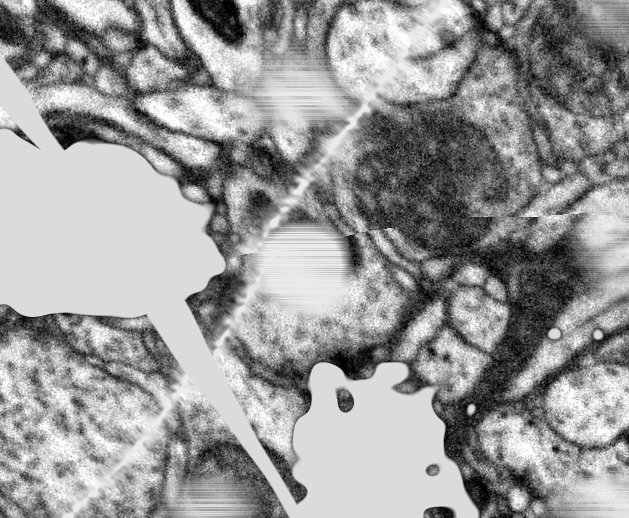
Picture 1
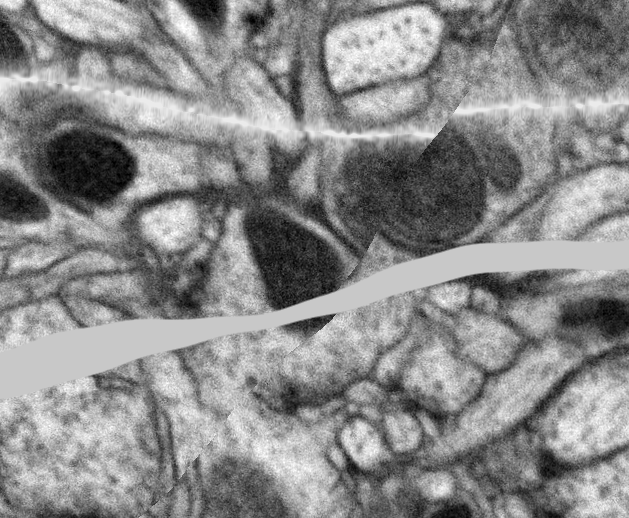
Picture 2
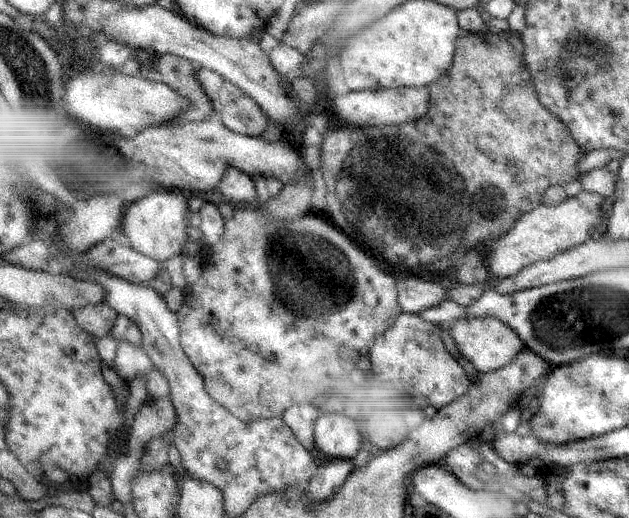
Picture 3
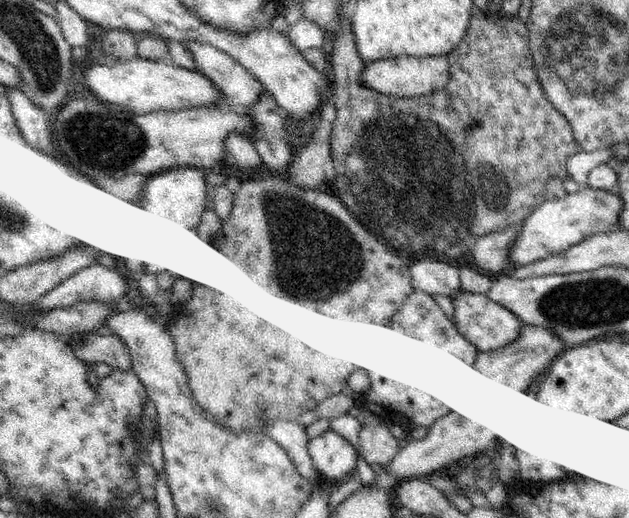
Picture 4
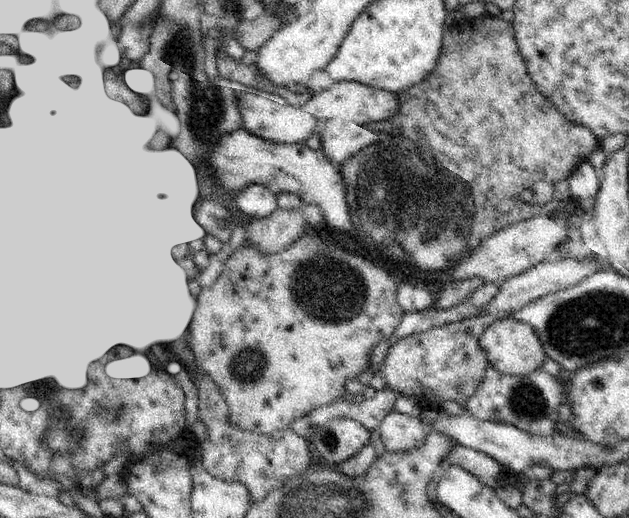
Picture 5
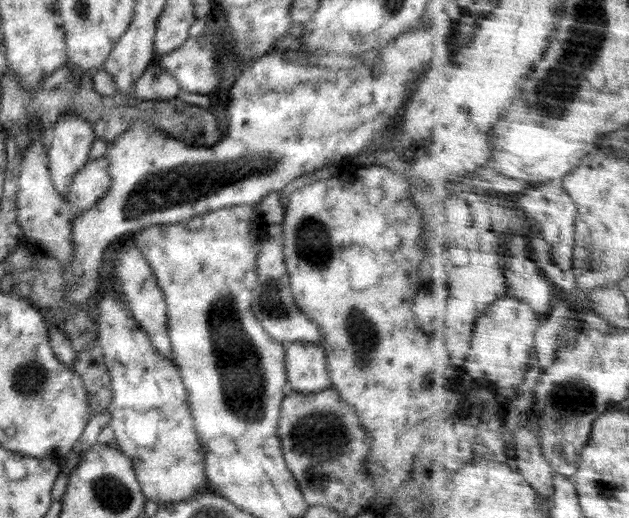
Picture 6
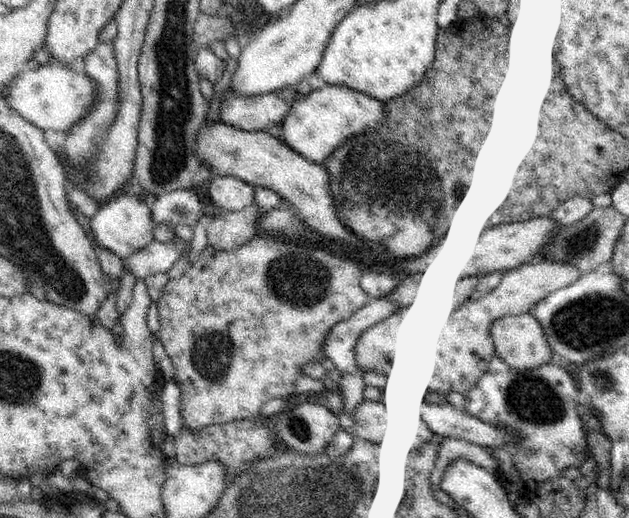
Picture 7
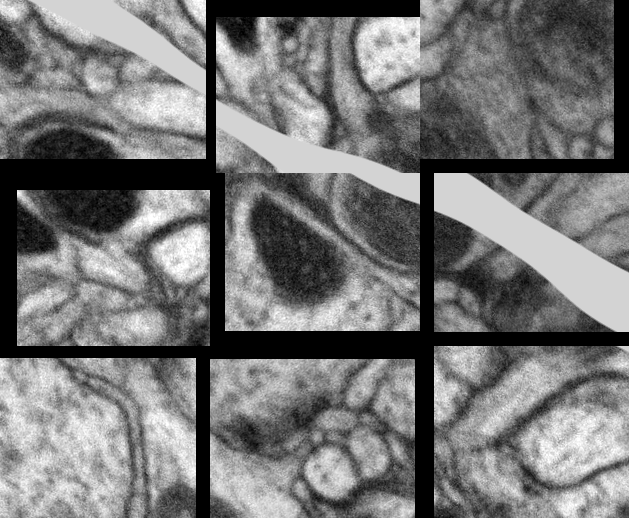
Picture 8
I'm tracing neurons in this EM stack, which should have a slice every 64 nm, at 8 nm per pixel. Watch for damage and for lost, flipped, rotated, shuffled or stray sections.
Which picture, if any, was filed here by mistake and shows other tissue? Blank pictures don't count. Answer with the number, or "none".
6

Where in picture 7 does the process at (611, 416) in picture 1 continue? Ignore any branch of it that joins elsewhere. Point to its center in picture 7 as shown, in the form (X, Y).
(623, 393)

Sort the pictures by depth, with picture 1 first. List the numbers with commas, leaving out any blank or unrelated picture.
1, 8, 2, 4, 3, 5, 7

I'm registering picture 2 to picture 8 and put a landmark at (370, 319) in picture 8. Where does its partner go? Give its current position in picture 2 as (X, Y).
(378, 328)

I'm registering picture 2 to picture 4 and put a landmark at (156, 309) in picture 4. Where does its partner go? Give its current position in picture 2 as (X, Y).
(160, 293)

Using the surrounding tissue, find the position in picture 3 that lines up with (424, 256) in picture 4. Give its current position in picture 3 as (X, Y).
(415, 274)

